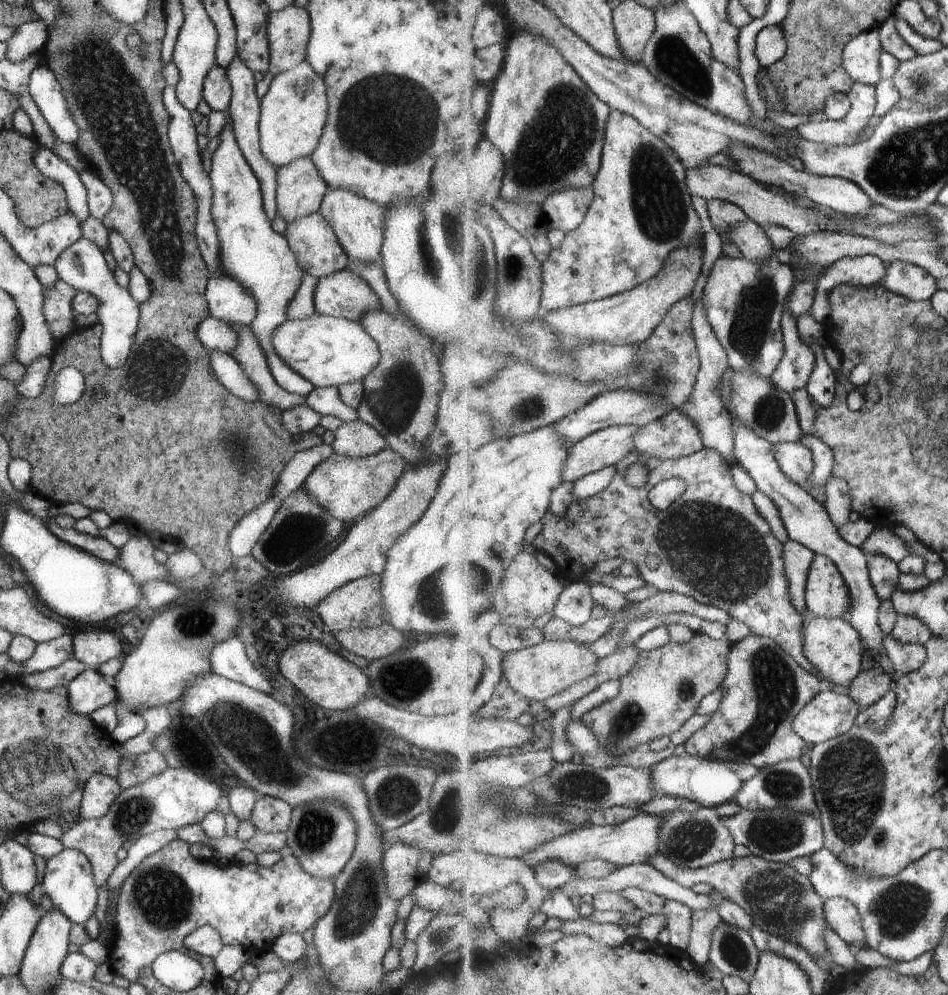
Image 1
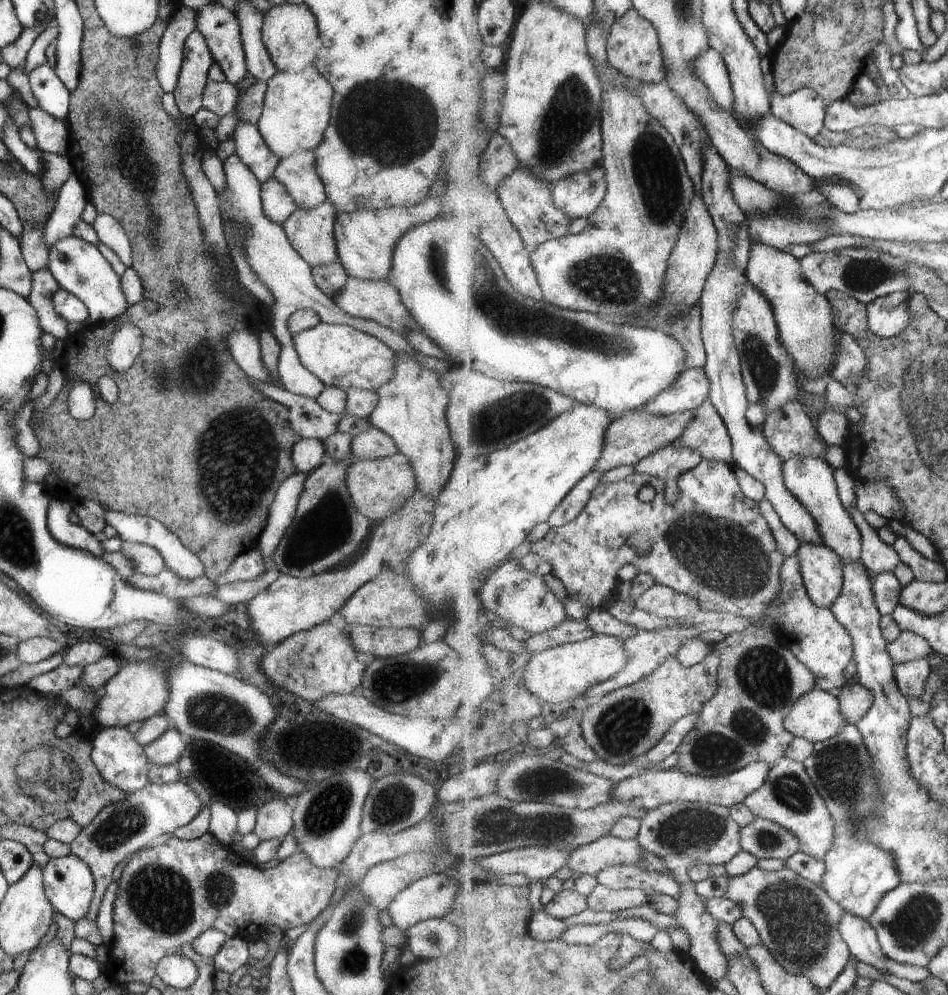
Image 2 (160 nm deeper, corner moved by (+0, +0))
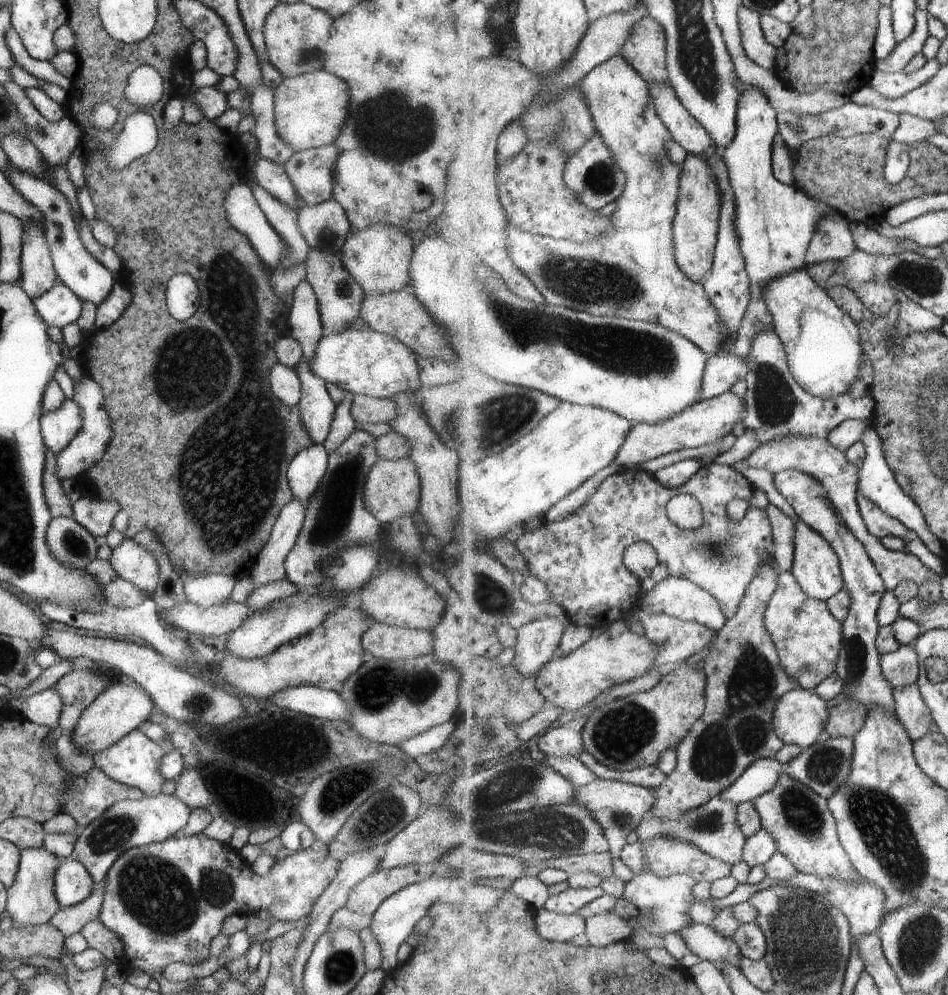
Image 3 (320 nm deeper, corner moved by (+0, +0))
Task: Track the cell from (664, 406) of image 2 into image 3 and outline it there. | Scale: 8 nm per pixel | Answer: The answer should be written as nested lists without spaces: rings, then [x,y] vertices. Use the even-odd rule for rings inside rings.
[[[733,352],[727,356],[708,356],[699,402],[730,392],[737,382],[746,381],[749,370],[751,370],[749,357],[739,358]]]

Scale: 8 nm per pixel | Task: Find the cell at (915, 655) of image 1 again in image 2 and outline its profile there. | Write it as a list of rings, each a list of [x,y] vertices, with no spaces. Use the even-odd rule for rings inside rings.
[[[919,658],[895,666],[897,685],[907,698],[921,699],[925,694],[925,682],[932,675],[932,662],[929,658]]]

